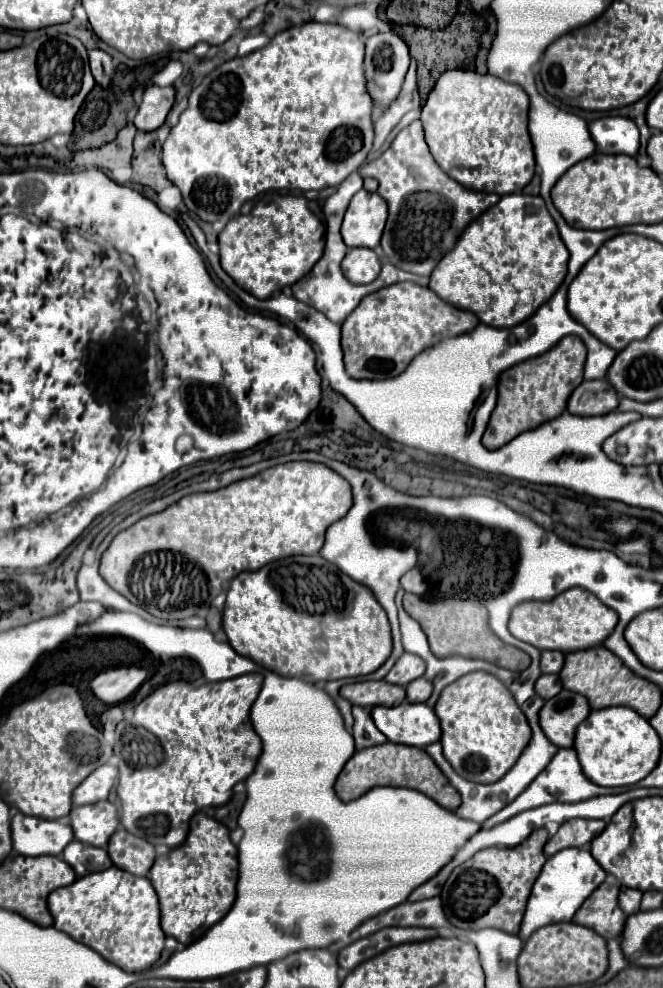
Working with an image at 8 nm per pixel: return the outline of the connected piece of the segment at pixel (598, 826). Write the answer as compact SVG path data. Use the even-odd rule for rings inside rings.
M576 818L576 820L564 822L560 826L560 830L546 842L544 854L552 856L558 850L564 850L564 848L570 848L570 846L586 846L604 828L606 828L604 820L582 820L582 818Z

